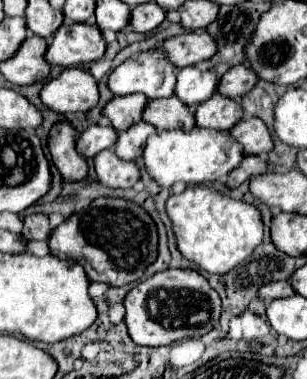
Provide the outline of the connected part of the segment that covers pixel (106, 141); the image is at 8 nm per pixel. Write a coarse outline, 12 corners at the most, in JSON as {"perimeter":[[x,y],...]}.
{"perimeter":[[93,124],[77,136],[77,152],[93,158],[113,148],[117,132]]}

